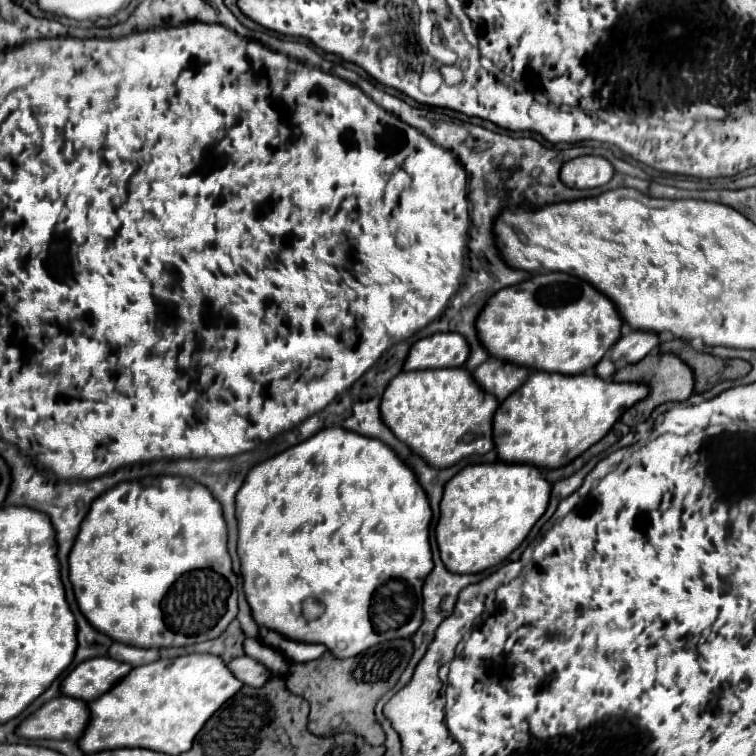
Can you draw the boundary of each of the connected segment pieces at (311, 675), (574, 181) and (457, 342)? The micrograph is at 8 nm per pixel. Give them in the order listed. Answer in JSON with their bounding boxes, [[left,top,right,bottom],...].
[[285,638,413,746],[561,156,615,188],[403,332,469,370]]

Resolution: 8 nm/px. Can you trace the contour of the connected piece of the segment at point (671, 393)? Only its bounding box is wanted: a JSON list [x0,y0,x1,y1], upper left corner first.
[613,352,695,426]

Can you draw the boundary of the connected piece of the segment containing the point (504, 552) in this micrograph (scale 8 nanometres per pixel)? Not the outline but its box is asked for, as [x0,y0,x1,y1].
[437,464,551,574]

